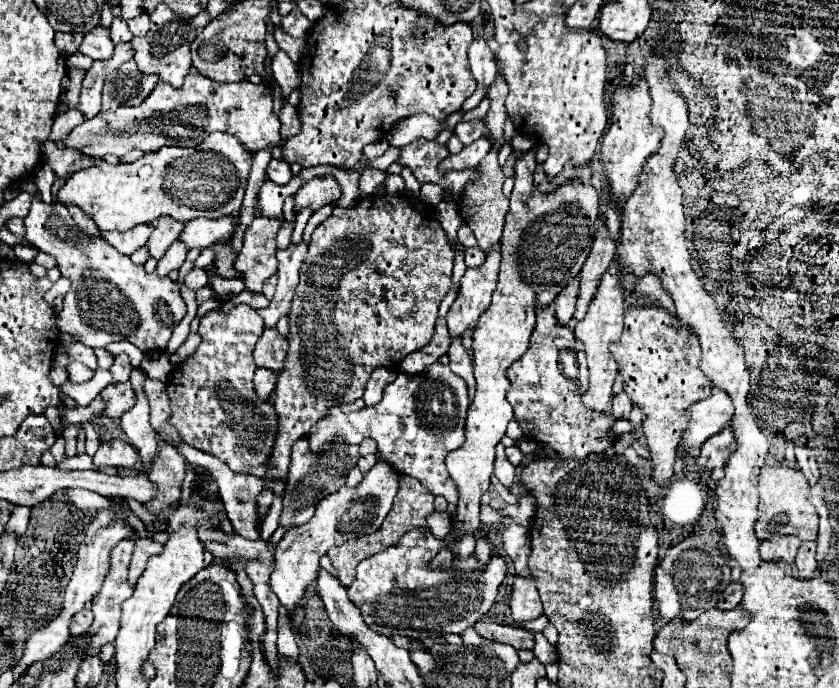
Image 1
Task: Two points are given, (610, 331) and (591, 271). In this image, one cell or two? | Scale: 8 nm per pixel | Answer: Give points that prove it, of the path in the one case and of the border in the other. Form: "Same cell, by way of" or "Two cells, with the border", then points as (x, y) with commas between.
Two cells, with the border (579, 322), (586, 316), (588, 306), (591, 306), (592, 300), (599, 290), (600, 280), (603, 280), (604, 274), (607, 273), (611, 263), (614, 261)

